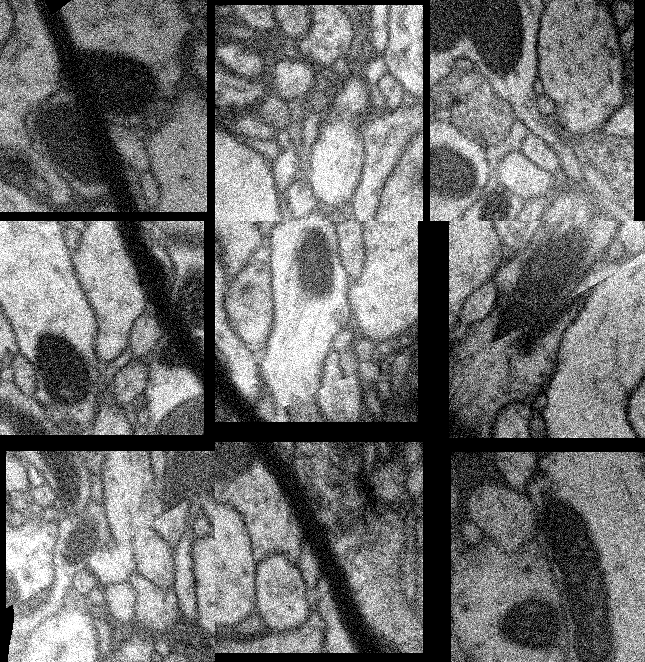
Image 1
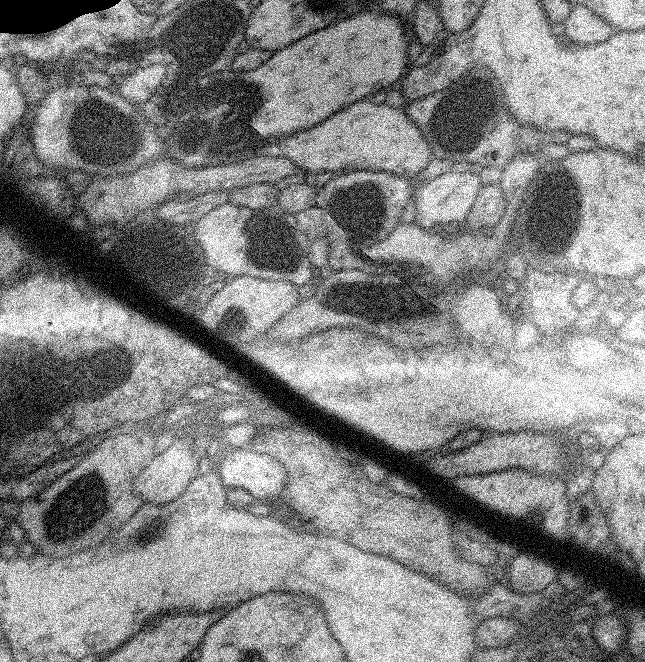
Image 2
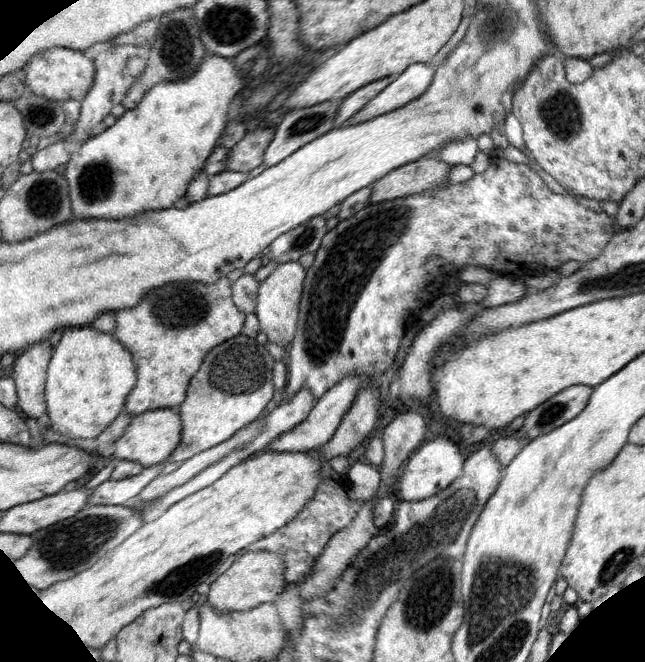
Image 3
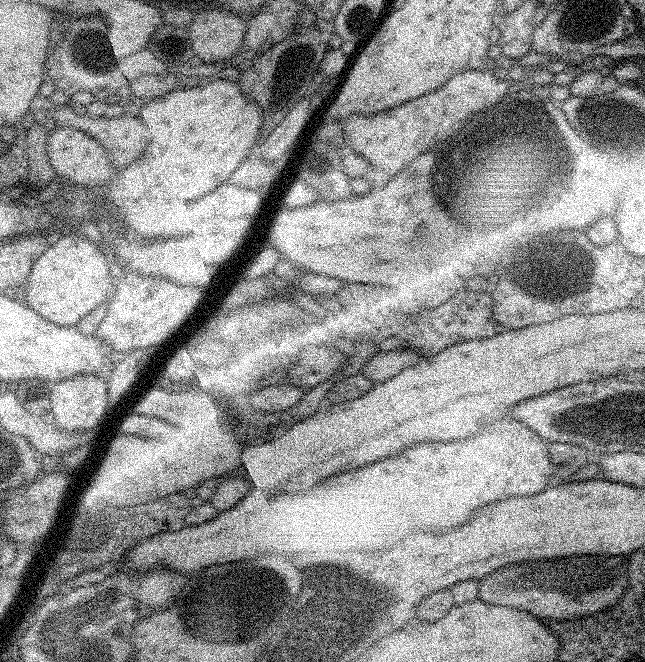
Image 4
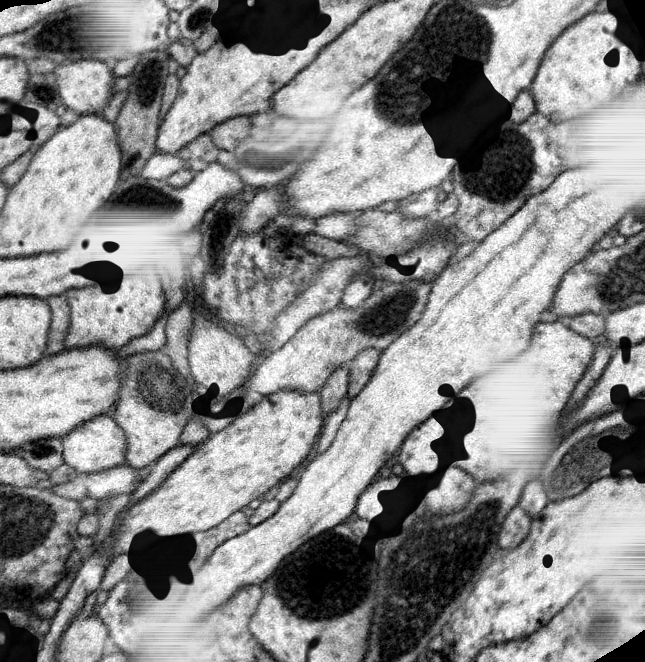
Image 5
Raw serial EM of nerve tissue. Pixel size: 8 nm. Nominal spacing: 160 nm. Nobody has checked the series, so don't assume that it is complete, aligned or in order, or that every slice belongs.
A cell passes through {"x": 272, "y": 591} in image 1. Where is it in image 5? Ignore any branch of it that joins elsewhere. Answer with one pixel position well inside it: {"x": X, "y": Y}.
{"x": 99, "y": 446}

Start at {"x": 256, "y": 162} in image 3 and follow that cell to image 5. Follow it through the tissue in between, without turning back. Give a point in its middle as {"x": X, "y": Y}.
{"x": 229, "y": 135}

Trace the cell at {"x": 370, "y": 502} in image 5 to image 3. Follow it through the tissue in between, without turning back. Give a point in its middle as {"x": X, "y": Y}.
{"x": 436, "y": 465}

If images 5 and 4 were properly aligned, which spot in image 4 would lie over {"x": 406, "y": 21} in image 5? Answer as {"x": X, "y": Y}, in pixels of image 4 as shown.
{"x": 493, "y": 97}

